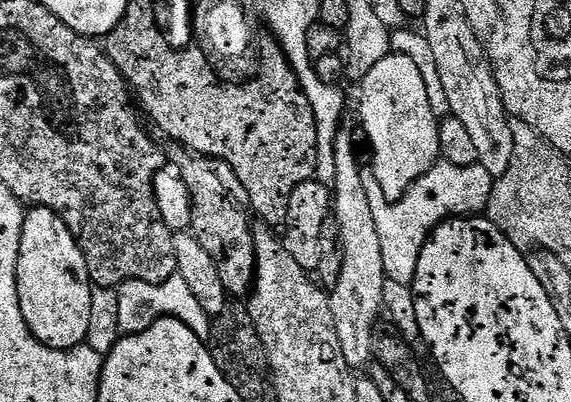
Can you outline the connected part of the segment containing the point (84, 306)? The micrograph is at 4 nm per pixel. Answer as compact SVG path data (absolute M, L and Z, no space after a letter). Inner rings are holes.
M33 207L25 215L18 272L24 317L32 333L51 348L81 347L91 328L94 285L80 241L54 210Z

